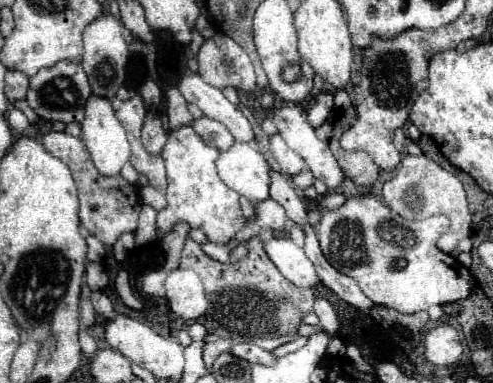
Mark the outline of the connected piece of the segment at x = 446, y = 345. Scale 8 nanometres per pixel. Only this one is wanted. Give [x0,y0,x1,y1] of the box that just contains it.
[425,323,463,367]

